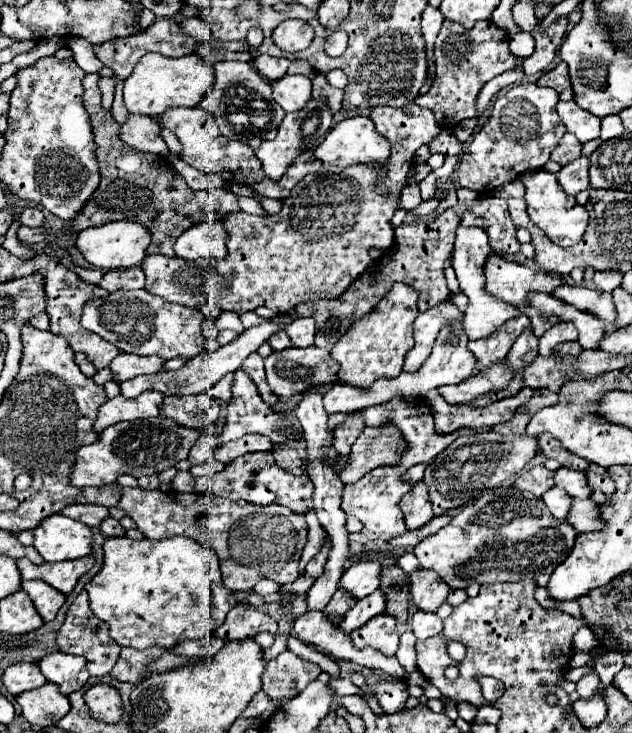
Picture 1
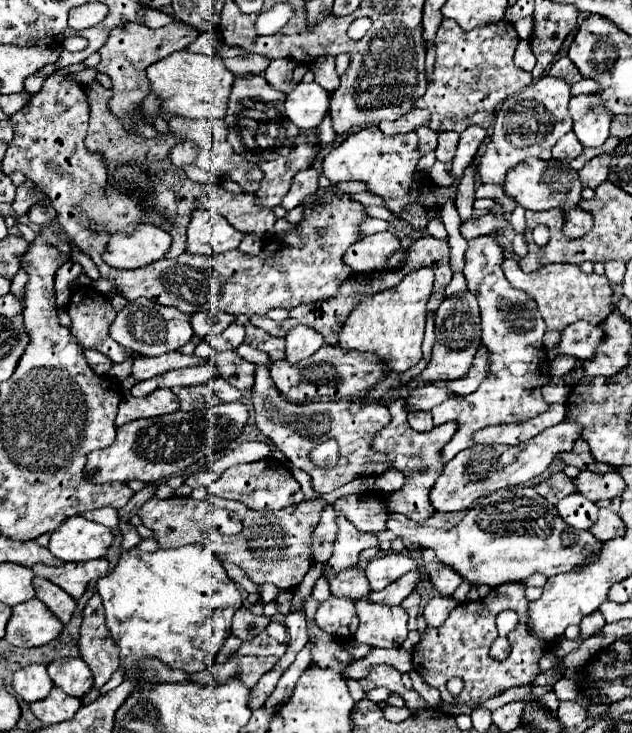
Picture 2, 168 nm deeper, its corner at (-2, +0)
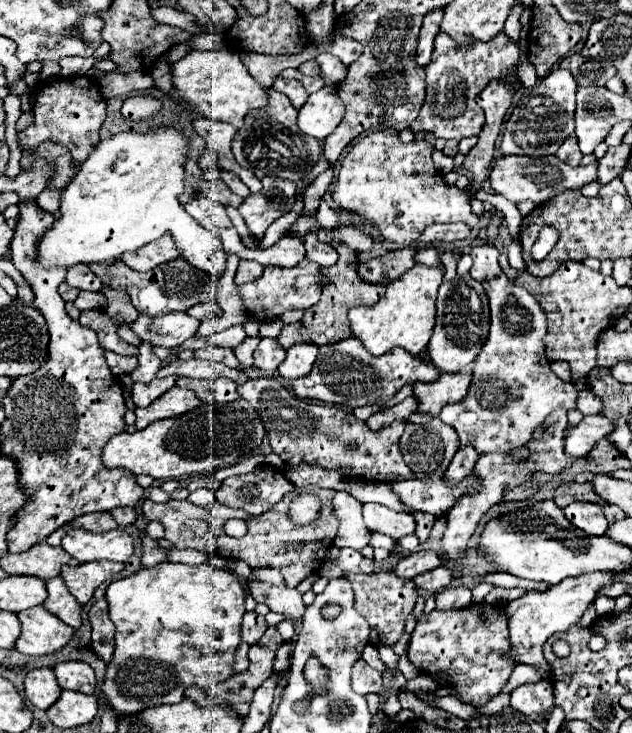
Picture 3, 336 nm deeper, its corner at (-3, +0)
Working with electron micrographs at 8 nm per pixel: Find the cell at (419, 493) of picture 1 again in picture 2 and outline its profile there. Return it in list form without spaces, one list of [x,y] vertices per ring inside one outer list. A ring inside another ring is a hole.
[[[398,398],[398,400],[392,400],[388,404],[388,410],[390,410],[390,424],[384,426],[384,430],[378,430],[374,440],[372,440],[372,448],[380,454],[384,454],[390,462],[390,466],[396,466],[396,470],[400,470],[404,476],[406,476],[406,484],[402,486],[402,490],[398,492],[392,492],[388,496],[388,504],[390,504],[390,510],[394,512],[400,512],[404,516],[408,516],[410,520],[414,522],[424,522],[428,520],[434,510],[432,510],[432,502],[428,498],[430,494],[430,488],[432,484],[436,482],[444,462],[440,460],[440,450],[442,446],[452,438],[452,434],[456,432],[456,426],[452,426],[452,422],[446,422],[446,424],[440,424],[436,428],[432,428],[430,432],[414,432],[410,426],[408,426],[408,420],[406,420],[406,402],[404,398]]]

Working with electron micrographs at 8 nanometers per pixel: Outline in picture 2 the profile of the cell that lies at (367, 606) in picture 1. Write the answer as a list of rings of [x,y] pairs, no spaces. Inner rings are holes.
[[[408,572],[396,582],[388,584],[384,590],[372,592],[368,598],[372,598],[372,602],[380,602],[382,606],[398,606],[414,590],[418,580],[420,580],[420,572]]]

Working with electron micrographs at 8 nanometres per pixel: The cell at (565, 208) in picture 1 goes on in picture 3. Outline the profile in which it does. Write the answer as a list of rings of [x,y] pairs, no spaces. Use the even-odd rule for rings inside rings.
[[[501,156],[497,158],[495,166],[491,168],[489,182],[495,194],[505,196],[513,202],[533,200],[537,204],[547,202],[549,198],[567,192],[567,190],[581,190],[581,186],[597,180],[597,162],[589,166],[567,166],[555,156],[541,156],[541,158],[529,158],[529,156]]]

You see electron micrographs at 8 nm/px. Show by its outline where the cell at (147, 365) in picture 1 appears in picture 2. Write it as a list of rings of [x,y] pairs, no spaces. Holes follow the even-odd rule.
[[[166,352],[166,354],[156,356],[156,358],[138,356],[132,362],[132,374],[130,376],[140,382],[140,380],[154,378],[158,374],[164,374],[172,368],[186,368],[186,366],[194,366],[200,362],[204,362],[204,360],[198,356],[186,356],[182,352]]]

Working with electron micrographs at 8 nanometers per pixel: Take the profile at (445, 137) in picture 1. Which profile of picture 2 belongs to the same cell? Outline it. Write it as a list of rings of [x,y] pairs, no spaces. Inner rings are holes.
[[[454,131],[440,132],[438,134],[438,148],[436,148],[436,160],[450,162],[454,158],[459,141],[459,134]]]

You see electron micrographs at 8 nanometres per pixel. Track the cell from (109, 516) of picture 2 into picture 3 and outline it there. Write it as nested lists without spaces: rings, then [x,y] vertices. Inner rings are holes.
[[[117,508],[117,510],[111,512],[111,516],[115,518],[115,522],[117,522],[119,526],[129,526],[129,524],[135,522],[137,512],[135,512],[135,508]]]

